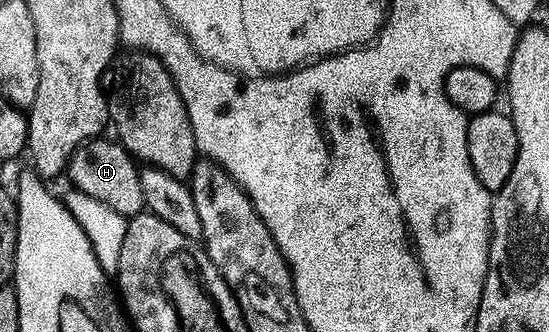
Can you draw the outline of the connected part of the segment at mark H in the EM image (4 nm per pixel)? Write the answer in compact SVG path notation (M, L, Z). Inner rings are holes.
M99 137L91 139L76 148L70 159L68 176L73 190L88 193L88 197L96 197L96 201L104 201L108 209L116 209L126 220L146 211L144 192L140 186L140 167L133 155L122 147L122 144L113 138Z

